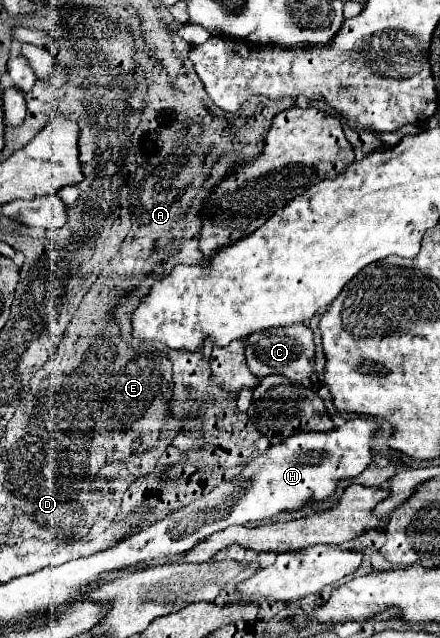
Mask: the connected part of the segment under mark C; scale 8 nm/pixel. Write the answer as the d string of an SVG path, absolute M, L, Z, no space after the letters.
M296 322L296 326L280 326L276 330L260 330L246 338L246 360L250 370L260 378L268 374L280 374L290 380L296 380L300 384L306 384L310 380L310 374L314 370L314 334L306 324Z

